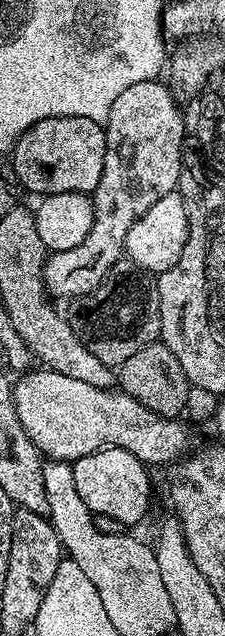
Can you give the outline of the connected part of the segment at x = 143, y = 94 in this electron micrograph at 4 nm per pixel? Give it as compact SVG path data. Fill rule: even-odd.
M163 80L134 83L114 99L114 107L110 107L110 115L106 122L106 159L102 167L102 179L98 179L96 192L91 194L94 223L90 227L90 235L78 247L70 247L70 251L58 251L51 254L44 263L44 287L53 298L71 299L81 297L94 291L111 274L117 261L125 256L124 244L126 235L130 235L130 227L162 199L162 195L177 192L180 183L180 166L184 160L184 117L180 114L177 98Z

